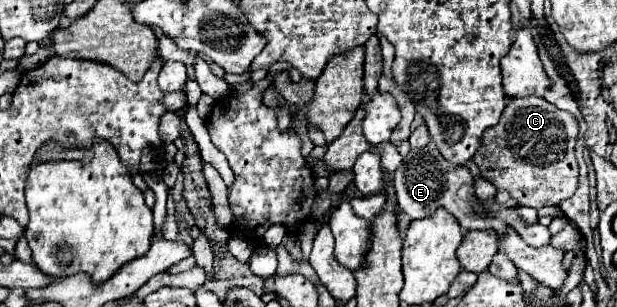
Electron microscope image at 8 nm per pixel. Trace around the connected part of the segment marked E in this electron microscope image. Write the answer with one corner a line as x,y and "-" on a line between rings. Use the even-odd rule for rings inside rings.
432,141
426,147
412,149
402,159
400,167
394,173
394,187
396,187
398,205
404,213
410,215
410,219
424,219
424,217
432,215
438,207
444,207
448,213
452,213
456,217
460,227
466,231
470,231
470,229
494,229
498,233
504,233
506,227
514,227
530,247
538,249
538,247
550,245
552,235
550,235
548,227
544,227
540,223
528,227
520,217
516,217
512,213
512,209
508,209
504,205
492,203
490,207
486,207
484,215
476,215
472,211
472,199
474,199
474,183
472,181
474,179
472,179
472,173
468,171
468,167
454,165
448,159
444,159

